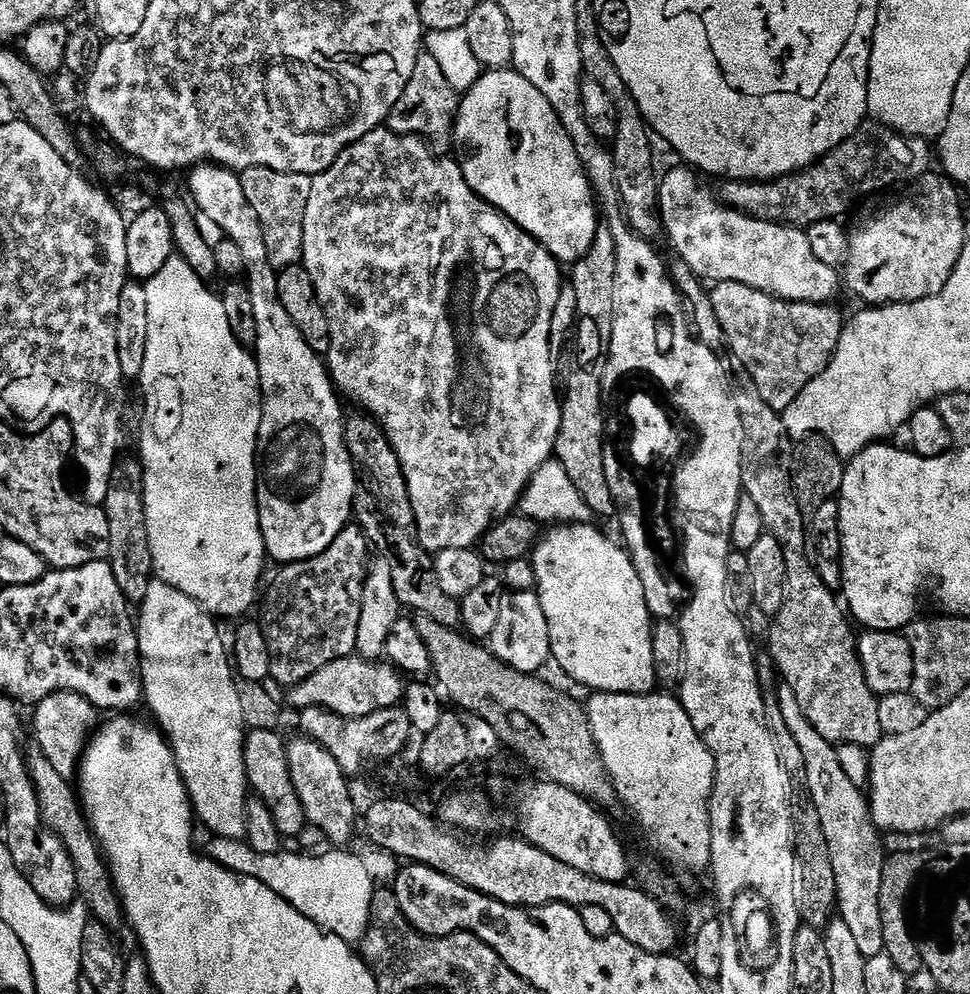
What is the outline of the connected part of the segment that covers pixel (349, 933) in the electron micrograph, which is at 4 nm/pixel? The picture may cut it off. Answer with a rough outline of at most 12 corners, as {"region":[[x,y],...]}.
{"region":[[212,838],[209,858],[258,878],[331,936],[359,945],[374,891],[344,850],[256,853]]}

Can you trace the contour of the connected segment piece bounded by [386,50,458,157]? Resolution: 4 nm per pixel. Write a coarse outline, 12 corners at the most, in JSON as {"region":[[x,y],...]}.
{"region":[[424,50],[386,126],[454,148],[457,92]]}

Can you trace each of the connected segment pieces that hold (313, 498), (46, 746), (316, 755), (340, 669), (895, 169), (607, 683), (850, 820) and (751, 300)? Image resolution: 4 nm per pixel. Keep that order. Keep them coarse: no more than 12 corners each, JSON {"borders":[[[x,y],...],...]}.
{"borders":[[[239,175],[187,176],[238,244],[264,399],[258,522],[281,565],[354,516],[346,412],[278,298]],[[77,692],[35,705],[30,728],[47,761],[72,780],[98,728]],[[289,739],[308,824],[332,846],[358,828],[349,777],[317,740]],[[383,659],[327,663],[286,694],[296,710],[362,718],[397,707],[405,677]],[[865,122],[809,168],[724,180],[729,208],[807,229],[931,169],[925,138]],[[595,523],[530,557],[551,659],[598,692],[657,687],[642,578]],[[794,691],[782,718],[806,758],[836,876],[839,919],[884,951],[886,851],[862,789]],[[719,281],[714,314],[783,414],[832,361],[845,317]]]}

